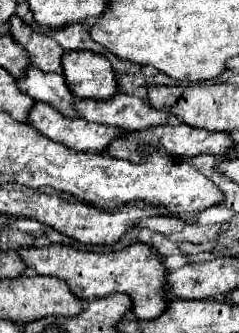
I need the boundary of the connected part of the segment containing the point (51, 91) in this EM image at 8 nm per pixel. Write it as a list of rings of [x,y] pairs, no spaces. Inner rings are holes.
[[[30,67],[30,69],[26,69],[26,75],[18,81],[18,87],[22,87],[22,91],[26,91],[26,95],[30,95],[32,99],[50,103],[62,115],[78,117],[78,113],[72,107],[74,95],[68,89],[62,75],[44,73],[44,71]]]

